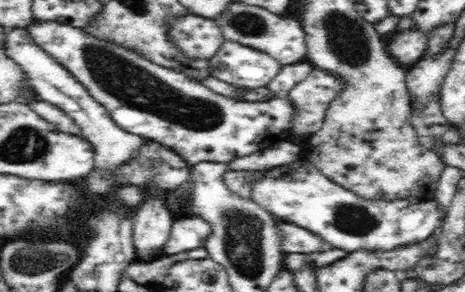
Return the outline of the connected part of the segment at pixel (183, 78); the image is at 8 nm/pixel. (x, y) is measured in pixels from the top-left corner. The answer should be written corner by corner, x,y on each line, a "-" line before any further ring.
33,19
27,30
45,53
61,63
99,105
102,103
108,109
118,125
145,140
169,147
192,165
201,161
226,164
237,157
262,151
294,123
296,108
286,95
273,95
269,100
257,102
235,100
214,92
185,73
156,65
113,41
96,39
83,29

